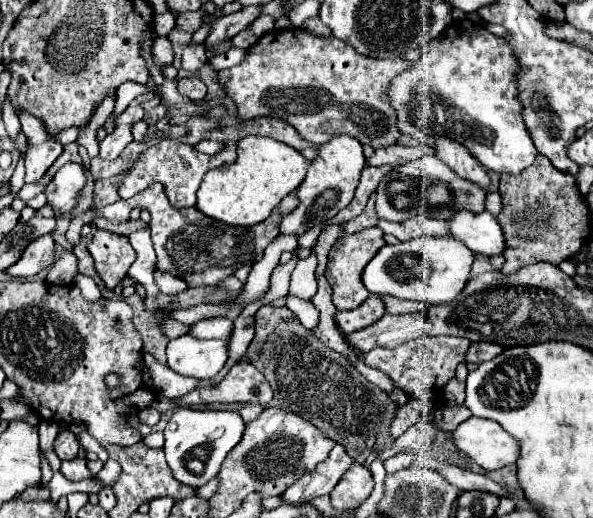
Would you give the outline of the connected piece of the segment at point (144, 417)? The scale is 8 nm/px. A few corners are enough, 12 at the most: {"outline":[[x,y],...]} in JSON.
{"outline":[[153,407],[139,411],[139,419],[147,425],[155,425],[161,413]]}

